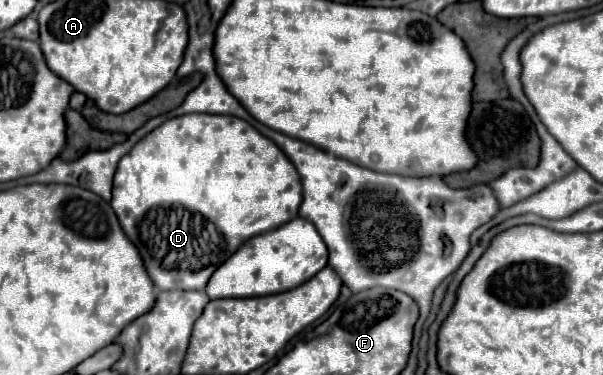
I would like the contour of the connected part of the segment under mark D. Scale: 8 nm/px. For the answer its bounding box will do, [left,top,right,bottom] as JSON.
[110,114,300,290]

